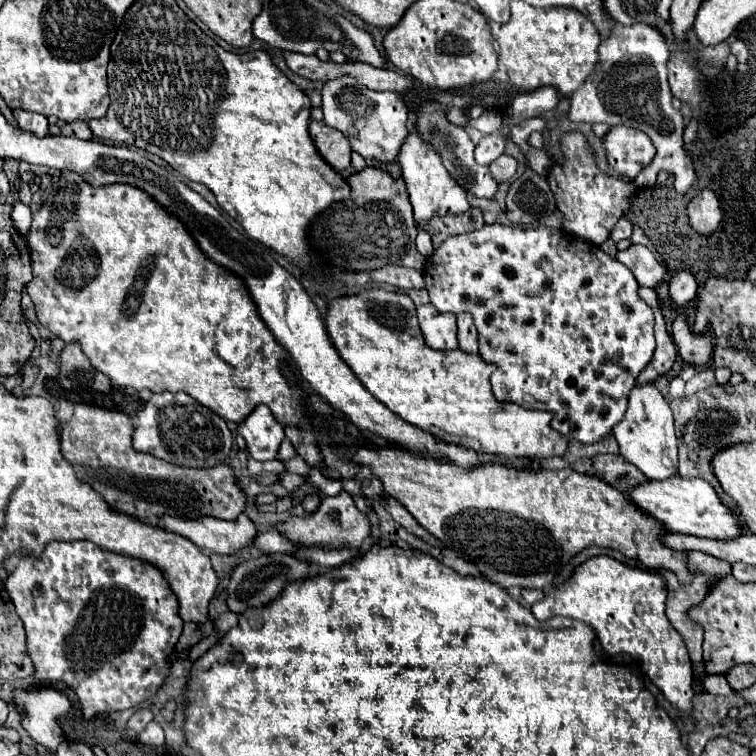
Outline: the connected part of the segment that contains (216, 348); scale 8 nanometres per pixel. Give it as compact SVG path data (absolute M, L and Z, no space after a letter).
M64 172L62 178L54 184L52 192L48 194L46 204L42 204L42 208L34 214L34 220L30 226L28 246L30 246L30 260L32 260L34 278L26 284L26 292L30 294L30 298L36 306L36 314L38 314L40 324L44 328L48 328L52 334L60 336L64 342L80 340L84 354L88 356L92 366L96 366L96 370L106 374L112 380L112 384L128 386L134 390L150 390L150 392L158 392L158 394L160 392L186 392L194 400L198 400L202 406L214 410L226 422L236 422L236 424L246 420L248 414L260 404L266 404L272 410L274 418L284 428L286 426L302 428L302 422L306 426L312 426L316 422L318 416L314 414L314 410L310 408L310 402L308 402L308 394L312 394L312 390L302 388L300 384L294 386L288 382L288 378L284 374L284 368L290 366L288 352L278 344L274 334L268 330L268 326L260 318L258 308L256 308L252 296L248 294L244 280L238 274L234 274L232 270L210 260L200 250L200 246L196 244L196 240L190 234L190 230L186 228L186 224L178 216L170 214L164 206L160 206L144 190L130 186L130 184L112 184L112 186L94 188L86 180L82 180L80 174Z

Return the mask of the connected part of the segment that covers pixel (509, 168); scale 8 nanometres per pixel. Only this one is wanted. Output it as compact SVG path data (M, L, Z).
M502 154L500 158L496 158L490 166L490 174L492 178L502 184L502 182L508 182L514 174L516 174L516 168L518 168L518 160L514 156L508 156L508 154Z

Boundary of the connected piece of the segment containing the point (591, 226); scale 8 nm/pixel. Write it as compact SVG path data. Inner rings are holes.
M568 132L562 136L562 152L564 152L564 162L554 164L546 180L556 196L558 210L564 214L564 228L584 240L602 244L604 240L608 240L620 216L628 210L628 202L636 186L634 182L622 182L600 172L588 150L586 138L578 132Z

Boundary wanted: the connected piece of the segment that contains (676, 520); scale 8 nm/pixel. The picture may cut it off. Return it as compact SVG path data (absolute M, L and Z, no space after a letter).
M672 476L668 480L652 480L636 486L630 492L630 500L640 510L654 516L658 522L662 522L662 526L674 534L680 532L680 534L692 534L692 536L712 538L712 540L736 540L746 534L746 524L742 522L740 514L732 512L720 500L716 490L702 478Z

